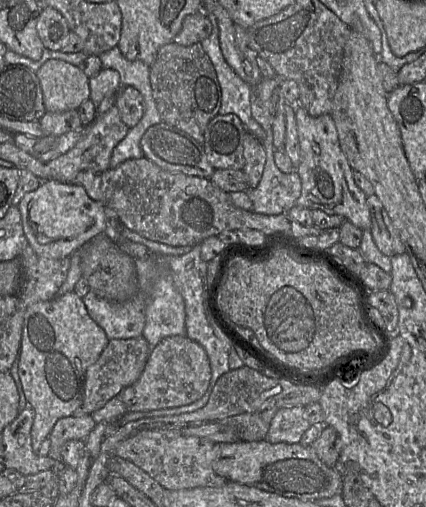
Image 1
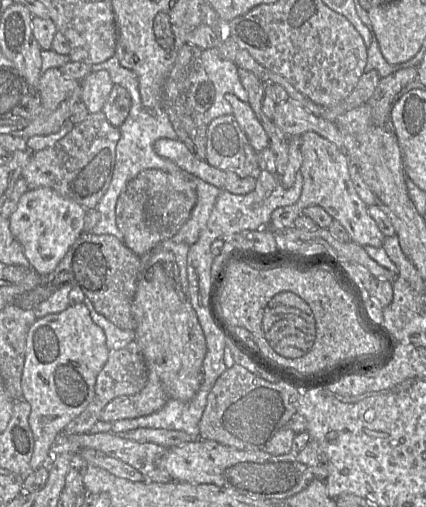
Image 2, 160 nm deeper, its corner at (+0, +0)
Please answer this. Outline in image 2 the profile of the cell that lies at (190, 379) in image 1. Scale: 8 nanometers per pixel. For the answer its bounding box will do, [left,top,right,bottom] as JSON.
[99,372,168,423]

